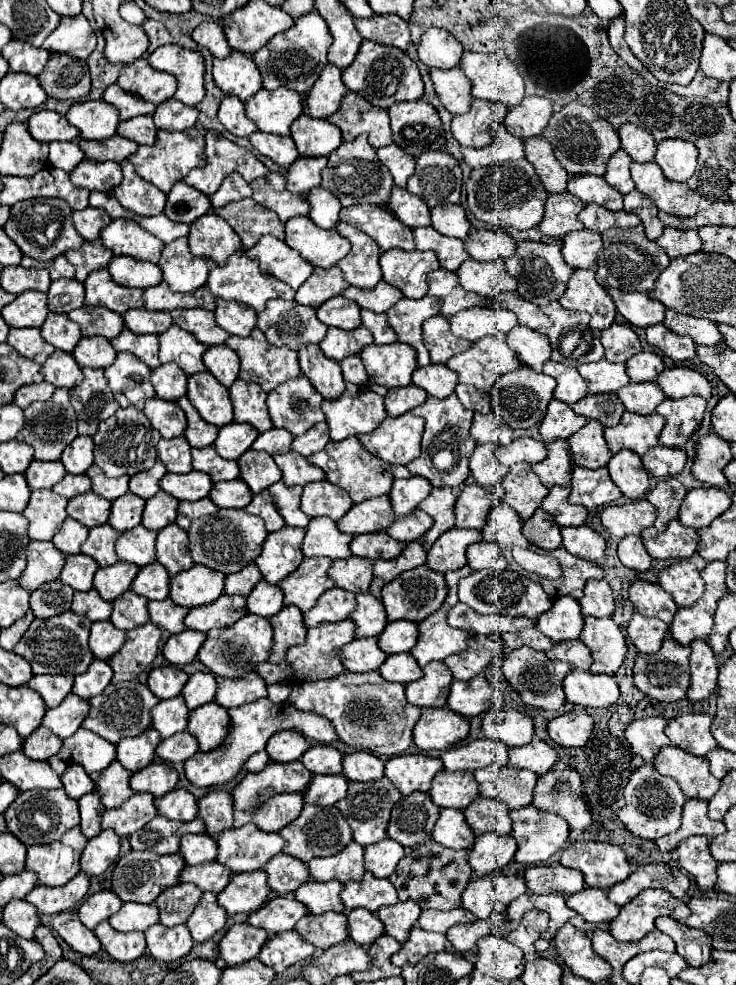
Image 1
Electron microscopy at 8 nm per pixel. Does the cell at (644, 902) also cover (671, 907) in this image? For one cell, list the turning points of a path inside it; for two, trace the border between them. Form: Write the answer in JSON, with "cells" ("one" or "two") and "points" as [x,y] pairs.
{"cells":"one","points":[[670,905]]}

